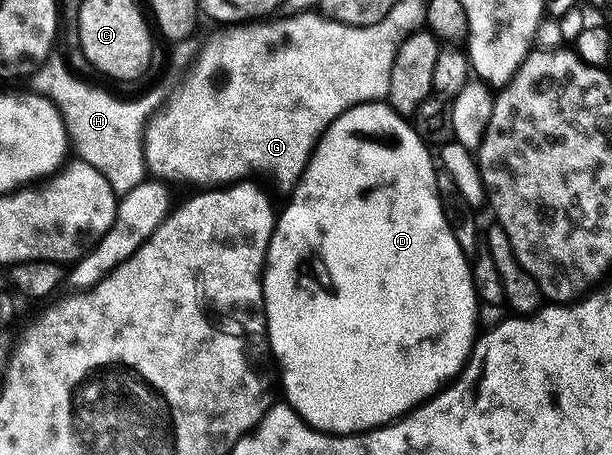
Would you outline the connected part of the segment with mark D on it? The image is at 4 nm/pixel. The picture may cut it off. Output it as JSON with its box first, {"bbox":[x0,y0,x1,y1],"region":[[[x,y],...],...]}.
{"bbox":[261,100,479,434],"region":[[[378,100],[376,102],[364,102],[339,116],[321,134],[321,139],[317,141],[317,146],[313,149],[313,154],[309,157],[309,163],[305,165],[305,170],[301,173],[301,181],[293,187],[289,203],[285,206],[285,211],[278,213],[275,218],[273,236],[269,241],[269,251],[265,257],[265,273],[261,279],[261,287],[265,293],[265,329],[269,331],[269,349],[275,359],[276,369],[279,371],[279,386],[285,389],[284,401],[293,407],[299,417],[314,430],[321,430],[325,434],[363,434],[370,430],[375,430],[379,426],[386,426],[388,422],[395,422],[399,418],[405,417],[410,410],[420,406],[423,402],[428,402],[438,390],[453,381],[460,374],[461,369],[469,361],[469,353],[473,350],[473,344],[479,334],[477,324],[477,307],[479,299],[473,287],[473,267],[470,259],[465,257],[463,248],[459,248],[459,240],[451,232],[447,224],[447,216],[441,207],[441,201],[437,195],[437,170],[435,169],[435,158],[429,155],[430,147],[417,135],[416,130],[402,115],[394,112],[388,101]]]}

